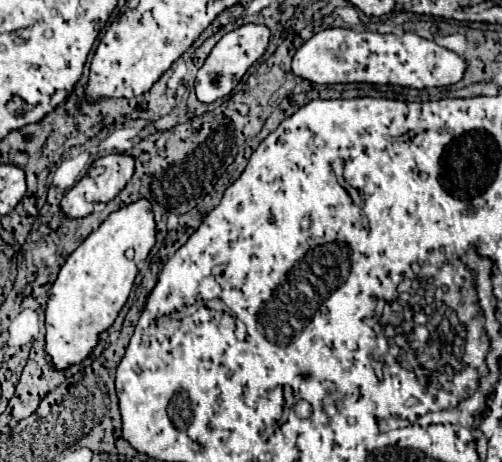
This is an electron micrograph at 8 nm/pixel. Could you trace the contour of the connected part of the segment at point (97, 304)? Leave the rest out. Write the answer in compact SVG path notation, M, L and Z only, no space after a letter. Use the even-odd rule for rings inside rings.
M140 198L128 206L122 206L120 210L112 212L94 232L88 234L88 238L66 258L64 266L58 272L56 282L50 288L50 296L48 296L48 306L46 306L46 354L52 358L52 366L54 368L68 368L72 364L82 362L92 348L98 344L98 334L102 334L104 330L110 328L110 324L114 324L120 308L126 304L134 278L138 274L138 266L136 262L146 260L146 256L150 254L152 246L156 242L154 236L154 214L152 214L152 206L146 198ZM132 248L134 250L134 258L128 260L124 256L124 252Z

